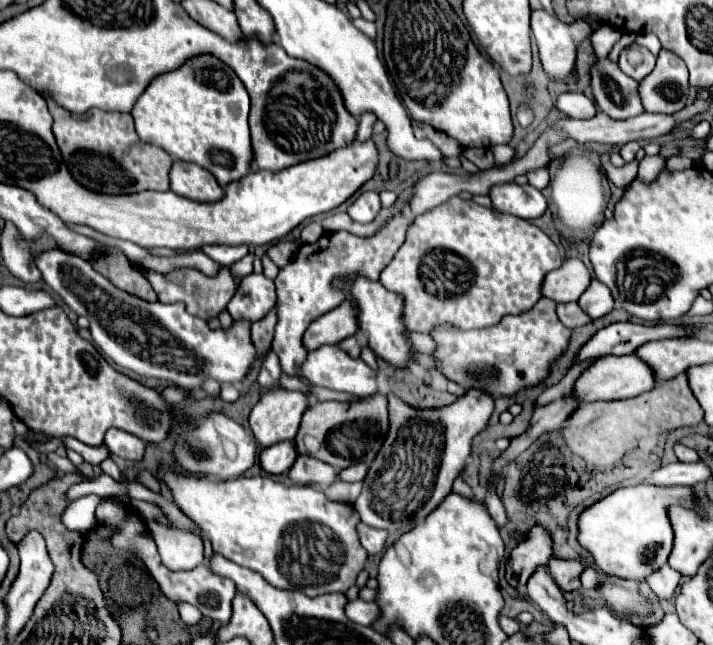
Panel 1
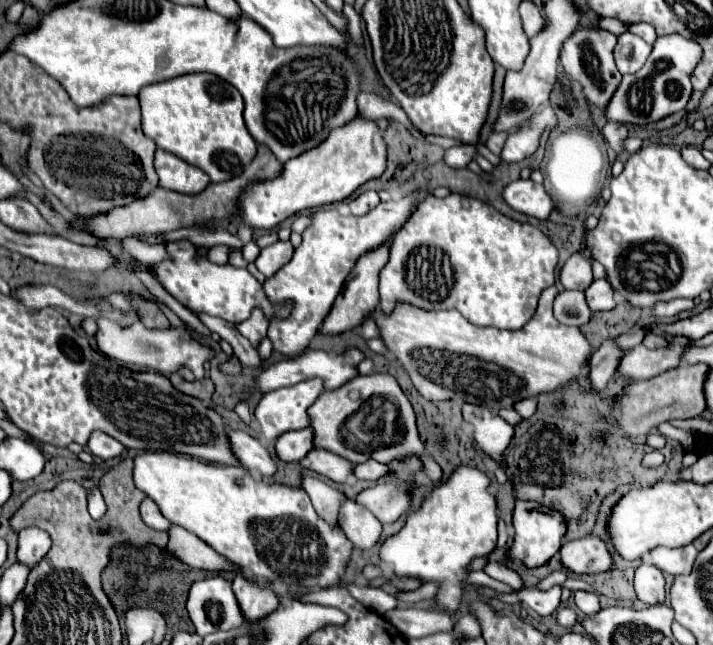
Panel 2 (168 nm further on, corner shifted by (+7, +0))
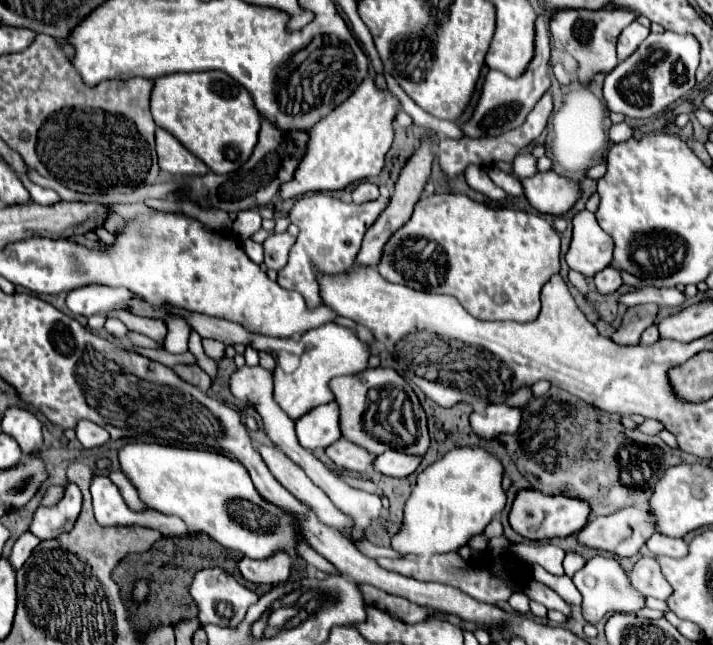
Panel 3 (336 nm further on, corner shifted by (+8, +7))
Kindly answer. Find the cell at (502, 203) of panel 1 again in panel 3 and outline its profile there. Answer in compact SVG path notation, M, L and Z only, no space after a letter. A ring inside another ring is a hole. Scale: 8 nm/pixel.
M551 170L523 178L521 184L525 198L541 214L563 216L579 198L579 184L569 182Z

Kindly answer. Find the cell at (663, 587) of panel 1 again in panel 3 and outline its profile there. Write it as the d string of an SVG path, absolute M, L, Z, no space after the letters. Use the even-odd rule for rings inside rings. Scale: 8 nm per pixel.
M643 556L633 566L629 578L631 578L631 584L635 584L637 592L641 592L643 596L653 596L653 598L659 598L659 600L667 600L673 592L669 582L663 578L657 560L651 558L651 556Z

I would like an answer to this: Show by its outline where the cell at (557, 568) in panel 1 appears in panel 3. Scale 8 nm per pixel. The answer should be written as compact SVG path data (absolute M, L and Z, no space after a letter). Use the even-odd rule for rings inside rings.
M631 506L611 516L599 516L589 520L585 528L577 532L577 542L587 548L595 548L595 550L603 550L603 552L627 558L627 556L635 556L651 534L653 534L653 516L647 510L637 510Z

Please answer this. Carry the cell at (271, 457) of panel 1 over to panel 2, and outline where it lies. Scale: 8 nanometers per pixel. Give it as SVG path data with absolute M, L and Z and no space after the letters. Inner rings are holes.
M312 427L300 431L288 431L278 437L276 453L282 461L300 461L314 449L314 431Z

